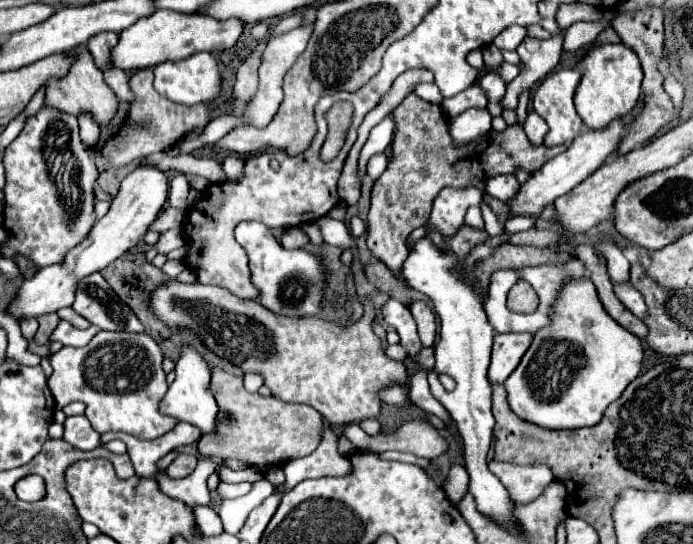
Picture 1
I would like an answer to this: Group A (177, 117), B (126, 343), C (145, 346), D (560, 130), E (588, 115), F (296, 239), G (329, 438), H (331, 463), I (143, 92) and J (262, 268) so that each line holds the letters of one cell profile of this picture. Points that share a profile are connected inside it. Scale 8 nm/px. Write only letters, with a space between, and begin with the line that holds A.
A I
B C
D
E
F
G H
J

